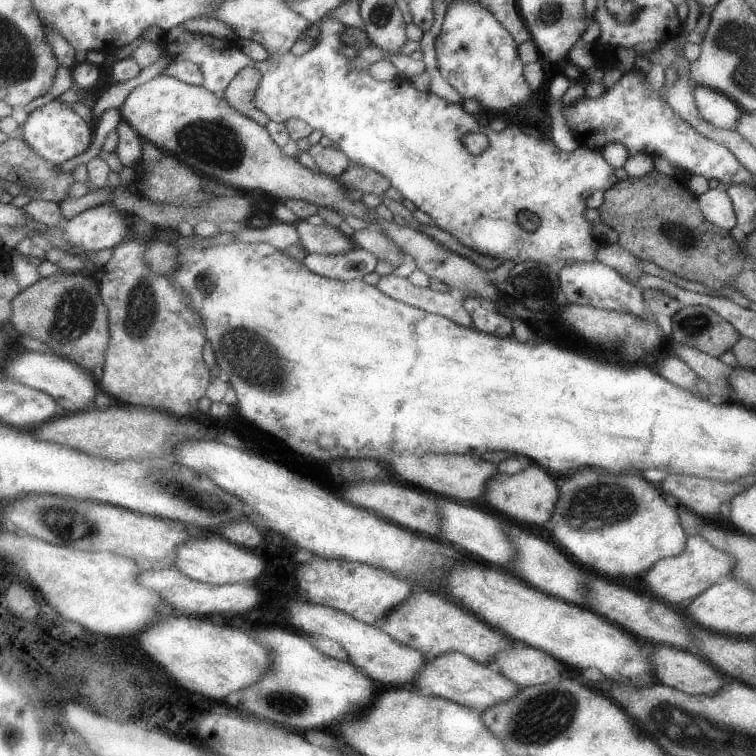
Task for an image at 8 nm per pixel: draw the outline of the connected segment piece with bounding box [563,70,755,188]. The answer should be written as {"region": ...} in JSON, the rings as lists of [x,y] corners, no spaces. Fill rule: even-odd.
{"region":[[[624,71],[620,78],[609,89],[604,89],[603,94],[596,99],[584,96],[580,100],[565,106],[568,110],[567,116],[563,115],[565,124],[574,135],[579,147],[589,149],[601,148],[608,142],[620,142],[627,148],[630,155],[644,153],[651,157],[663,157],[672,165],[687,171],[690,175],[699,174],[707,180],[718,180],[720,187],[727,188],[729,185],[755,186],[751,181],[751,173],[718,142],[706,139],[695,132],[687,122],[683,122],[676,114],[673,114],[669,105],[659,99],[658,92],[649,92],[644,82],[645,75],[640,72]]]}

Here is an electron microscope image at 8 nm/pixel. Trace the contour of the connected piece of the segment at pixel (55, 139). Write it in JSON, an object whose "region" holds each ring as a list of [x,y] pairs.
{"region":[[[58,99],[33,110],[23,125],[25,140],[53,165],[63,164],[65,160],[87,152],[93,144],[94,130],[93,124],[83,120],[71,103]]]}

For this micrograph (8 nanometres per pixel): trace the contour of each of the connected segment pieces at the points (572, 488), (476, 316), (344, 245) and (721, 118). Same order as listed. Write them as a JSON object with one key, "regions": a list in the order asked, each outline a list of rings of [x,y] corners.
{"regions":[[[[579,468],[579,472],[568,474],[561,480],[555,480],[559,486],[559,498],[549,517],[551,538],[563,546],[567,555],[574,561],[611,578],[623,578],[647,570],[659,559],[674,557],[683,552],[686,538],[674,503],[661,493],[656,484],[649,483],[641,476],[631,474],[607,474],[595,468]]],[[[467,297],[461,303],[469,313],[475,330],[502,339],[512,336],[512,320],[492,309],[490,305],[481,302],[477,297]]],[[[299,219],[296,223],[303,248],[309,253],[345,254],[357,245],[352,237],[346,236],[327,222],[313,225],[305,219]]],[[[693,87],[692,95],[701,117],[720,129],[735,131],[743,112],[736,102],[709,87]]]]}

